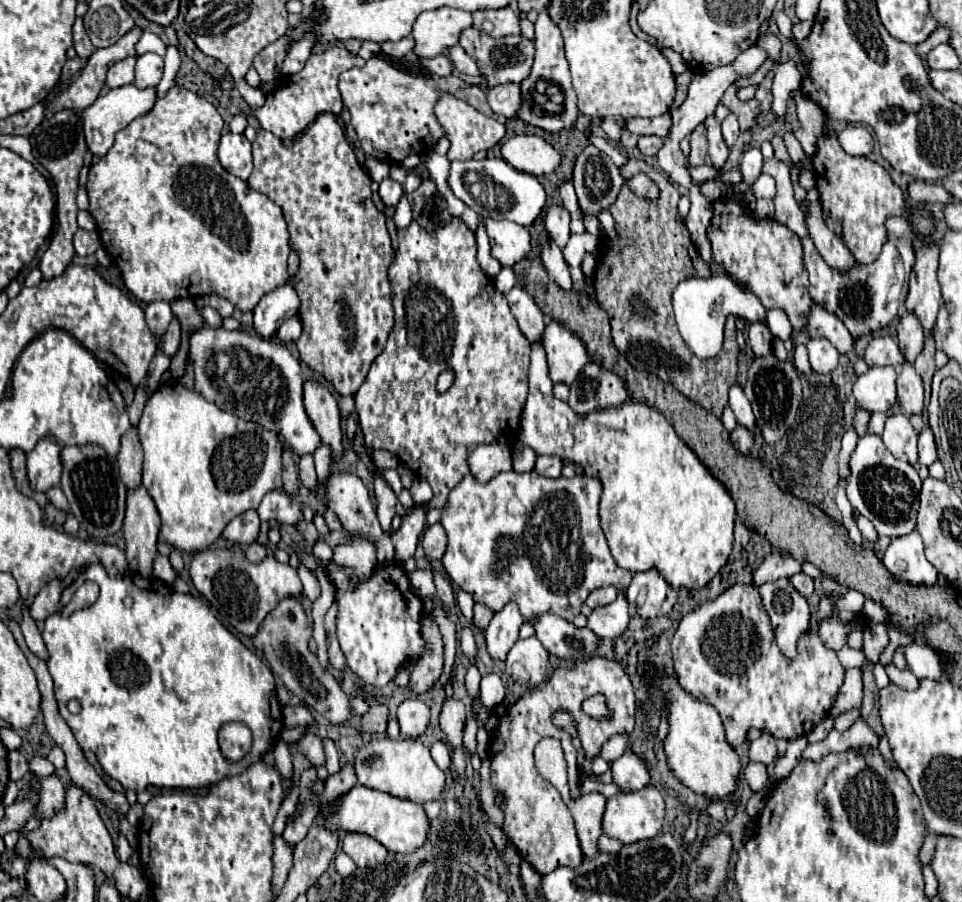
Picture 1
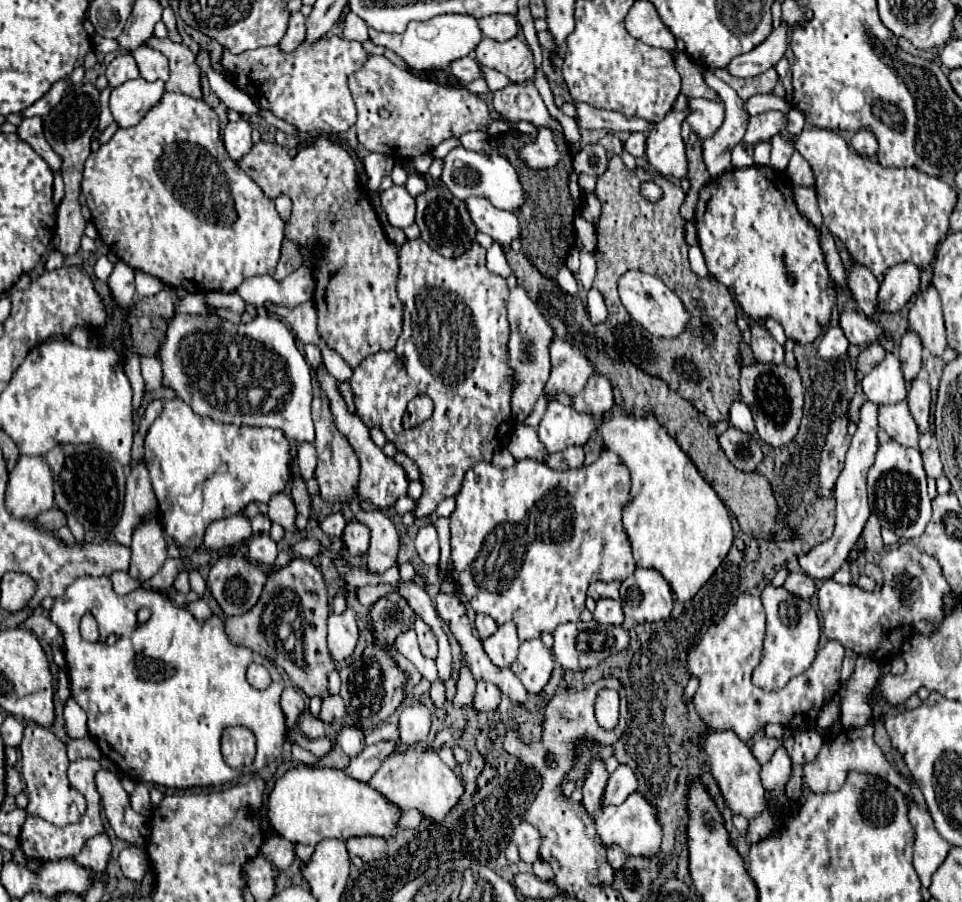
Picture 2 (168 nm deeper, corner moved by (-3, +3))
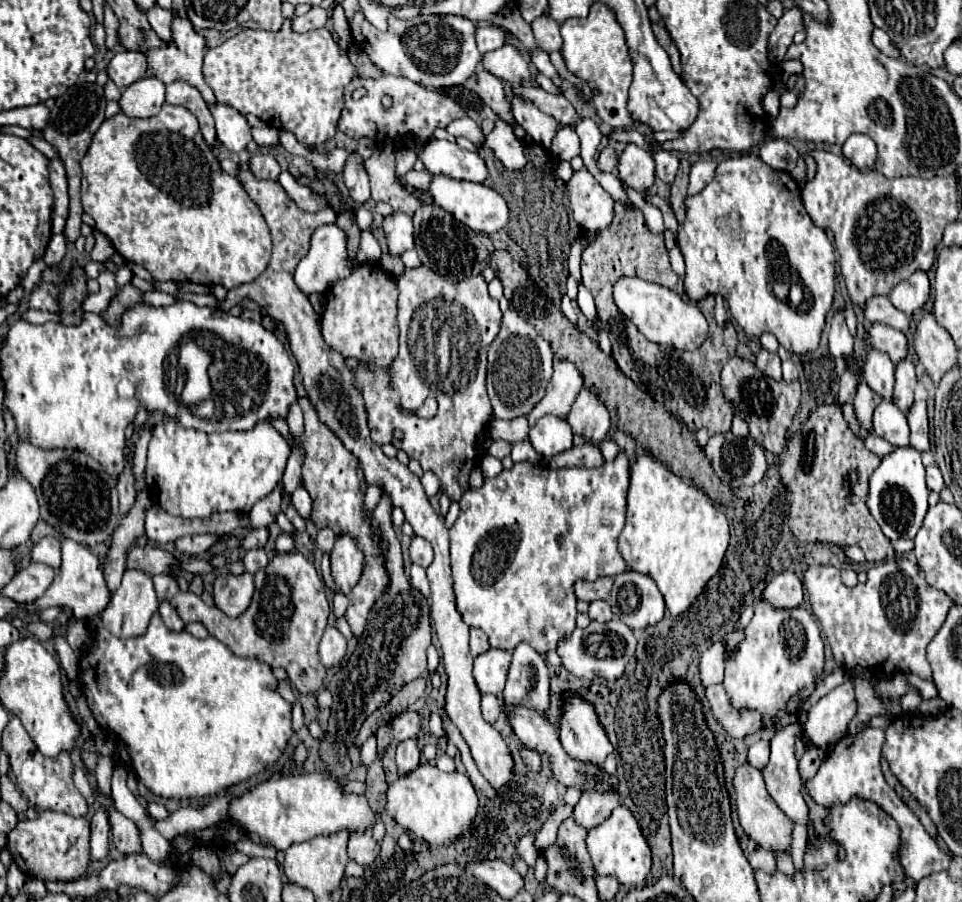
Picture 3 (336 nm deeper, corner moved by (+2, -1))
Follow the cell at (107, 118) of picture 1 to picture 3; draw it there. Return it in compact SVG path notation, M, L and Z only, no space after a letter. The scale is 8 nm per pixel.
M143 77L123 91L119 103L125 115L153 117L165 103L165 85L157 77Z

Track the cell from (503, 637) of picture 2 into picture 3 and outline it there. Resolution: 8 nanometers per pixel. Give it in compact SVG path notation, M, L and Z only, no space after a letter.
M489 649L487 653L479 655L475 659L473 667L473 677L477 683L477 689L485 695L501 695L507 679L507 669L511 663L511 653L509 651L495 651Z

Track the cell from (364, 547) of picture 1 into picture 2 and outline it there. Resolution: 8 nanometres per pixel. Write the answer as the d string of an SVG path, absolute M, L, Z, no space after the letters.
M348 607L344 613L330 613L328 617L328 651L334 661L344 661L354 653L358 641L356 611Z

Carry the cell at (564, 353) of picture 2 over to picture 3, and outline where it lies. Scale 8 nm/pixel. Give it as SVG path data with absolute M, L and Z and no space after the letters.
M555 359L553 377L547 385L547 393L529 413L527 417L529 425L533 427L543 415L555 415L555 417L565 419L581 387L583 387L583 377L579 375L577 367L573 363Z

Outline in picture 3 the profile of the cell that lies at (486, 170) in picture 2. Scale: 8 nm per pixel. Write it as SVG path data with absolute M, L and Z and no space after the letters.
M431 139L419 157L433 175L443 173L453 179L467 179L475 183L483 183L489 175L485 161L477 153L463 149L453 141Z

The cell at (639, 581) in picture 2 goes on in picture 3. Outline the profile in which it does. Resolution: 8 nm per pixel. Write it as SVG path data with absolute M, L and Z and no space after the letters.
M625 571L615 577L615 583L609 595L609 605L613 607L613 615L623 623L627 623L631 629L643 629L643 627L655 625L663 619L663 613L665 613L663 595L659 593L655 581L637 571Z

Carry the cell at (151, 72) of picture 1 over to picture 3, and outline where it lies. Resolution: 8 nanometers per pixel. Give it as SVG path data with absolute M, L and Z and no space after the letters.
M175 13L173 19L171 40L169 42L166 41L163 45L159 45L159 47L155 47L155 49L151 49L151 55L147 55L147 75L149 77L157 77L163 83L185 81L195 87L195 89L199 89L203 99L207 103L211 103L211 99L215 99L215 95L211 95L211 87L207 87L207 83L203 79L203 71L201 71L205 49L207 49L207 39L189 21L189 17L185 13Z

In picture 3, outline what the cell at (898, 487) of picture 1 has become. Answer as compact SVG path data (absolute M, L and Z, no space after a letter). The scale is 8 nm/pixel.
M903 447L885 457L871 475L867 507L889 539L913 539L923 523L923 515L927 513L927 497L929 489L925 485L925 467L921 463L921 453L913 447Z

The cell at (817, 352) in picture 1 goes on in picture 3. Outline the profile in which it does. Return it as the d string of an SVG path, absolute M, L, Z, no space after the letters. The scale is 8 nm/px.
M843 307L833 315L829 325L829 351L835 357L847 357L853 351L853 335L845 325Z

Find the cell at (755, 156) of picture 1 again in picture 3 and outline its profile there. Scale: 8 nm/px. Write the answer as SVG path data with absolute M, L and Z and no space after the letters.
M767 139L759 147L759 157L779 171L791 171L797 163L797 149L791 143L785 143L785 139Z

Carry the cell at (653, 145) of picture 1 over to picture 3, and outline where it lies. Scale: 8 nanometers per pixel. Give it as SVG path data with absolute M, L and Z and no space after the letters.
M605 147L605 149L599 153L599 157L597 157L597 167L599 167L599 171L603 171L603 173L615 171L615 163L617 163L617 155L615 155L615 151L613 151L611 147Z

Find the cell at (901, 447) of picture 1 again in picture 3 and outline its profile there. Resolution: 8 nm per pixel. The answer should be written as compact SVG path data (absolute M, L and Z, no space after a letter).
M881 401L873 413L871 433L887 439L895 447L909 447L909 427L905 415L893 401Z

